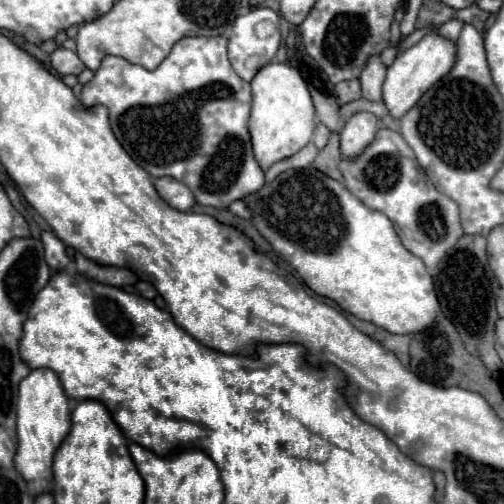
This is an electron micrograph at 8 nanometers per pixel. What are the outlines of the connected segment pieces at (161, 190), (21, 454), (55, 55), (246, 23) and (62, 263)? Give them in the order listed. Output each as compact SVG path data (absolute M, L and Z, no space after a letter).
M154 178L154 188L156 192L176 210L192 210L194 206L194 196L188 186L180 184L178 180L172 178Z
M50 368L30 370L30 374L20 382L16 398L16 417L16 436L18 436L18 450L16 450L16 458L14 458L16 468L22 474L22 478L28 482L28 490L32 496L36 496L40 492L48 492L52 488L52 456L70 430L68 398L64 394L60 378Z
M58 48L50 54L50 68L58 76L66 76L66 74L80 74L86 66L80 62L80 58L74 52Z
M252 8L252 10L240 14L234 22L234 28L228 36L228 58L230 58L236 74L242 80L250 82L264 64L270 64L276 58L278 46L280 46L278 14L270 8Z
M42 232L42 244L44 244L44 252L46 252L46 264L50 266L52 274L64 270L70 262L70 258L66 254L66 246L52 232Z

